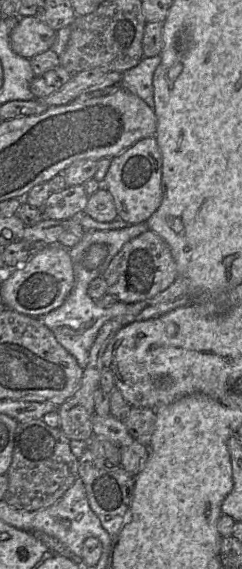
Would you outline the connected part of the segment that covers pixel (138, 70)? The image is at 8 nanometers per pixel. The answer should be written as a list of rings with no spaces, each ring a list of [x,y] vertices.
[[[160,55],[143,57],[136,66],[122,74],[120,83],[120,87],[140,97],[153,111],[153,75],[160,62]]]

